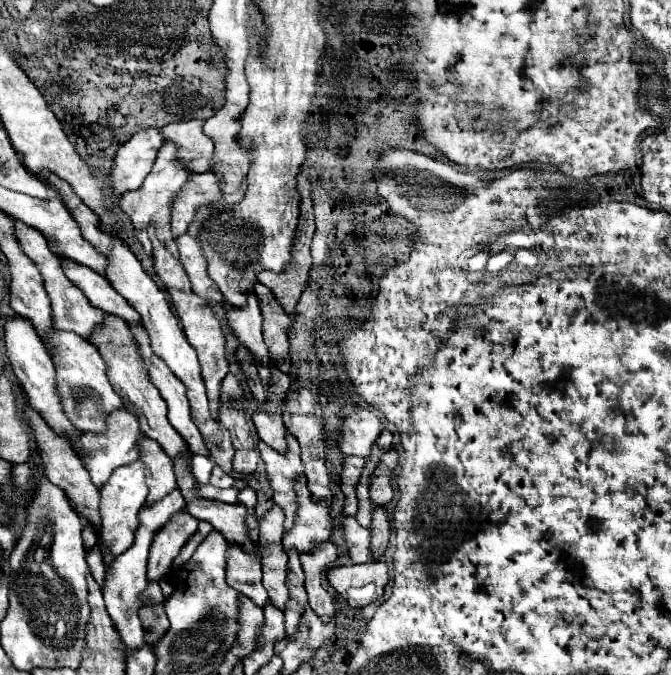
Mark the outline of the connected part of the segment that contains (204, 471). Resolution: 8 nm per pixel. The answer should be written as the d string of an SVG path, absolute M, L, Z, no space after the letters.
M194 455L192 457L192 473L200 481L200 485L206 485L210 481L212 467L214 467L214 461L208 455Z

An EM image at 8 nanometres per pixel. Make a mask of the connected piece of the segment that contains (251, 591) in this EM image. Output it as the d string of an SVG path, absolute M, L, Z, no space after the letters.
M228 545L226 581L240 595L250 597L256 605L260 605L260 607L266 605L268 593L262 585L260 557L248 557L248 553L244 553L244 549L236 549L236 545Z

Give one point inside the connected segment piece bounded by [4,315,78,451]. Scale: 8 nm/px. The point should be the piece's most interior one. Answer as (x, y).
(35, 371)

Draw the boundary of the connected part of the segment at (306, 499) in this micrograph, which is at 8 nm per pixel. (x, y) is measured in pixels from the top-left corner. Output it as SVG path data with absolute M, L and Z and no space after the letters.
M304 477L296 483L298 495L298 511L296 521L290 531L284 531L282 543L288 551L296 547L300 553L312 549L314 543L322 543L330 539L332 523L330 523L330 505L320 505L320 501L312 501L312 493L308 493Z

